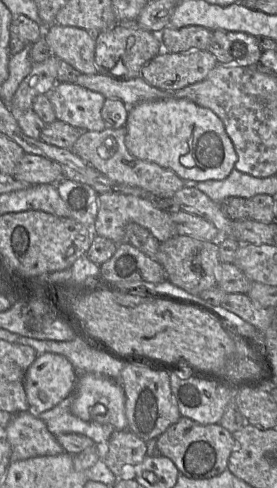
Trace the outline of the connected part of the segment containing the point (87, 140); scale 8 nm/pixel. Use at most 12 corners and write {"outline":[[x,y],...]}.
{"outline":[[125,127],[83,131],[72,151],[111,180],[157,198],[184,187],[133,156]]}

